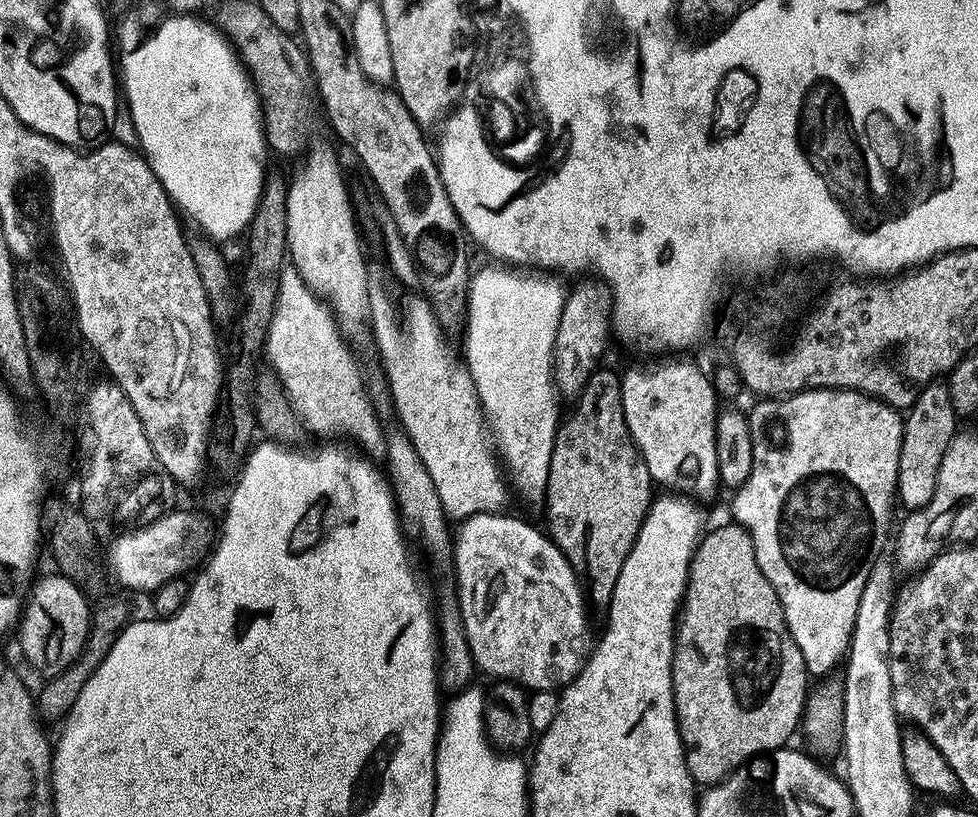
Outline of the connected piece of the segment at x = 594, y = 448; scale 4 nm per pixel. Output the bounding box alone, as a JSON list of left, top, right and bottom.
[546,370,654,597]

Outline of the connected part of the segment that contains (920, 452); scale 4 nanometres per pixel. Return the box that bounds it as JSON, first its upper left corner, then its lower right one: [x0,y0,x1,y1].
[895,382,958,509]

